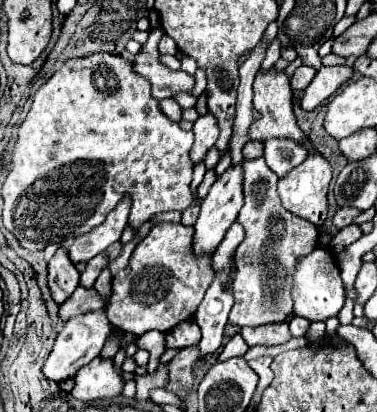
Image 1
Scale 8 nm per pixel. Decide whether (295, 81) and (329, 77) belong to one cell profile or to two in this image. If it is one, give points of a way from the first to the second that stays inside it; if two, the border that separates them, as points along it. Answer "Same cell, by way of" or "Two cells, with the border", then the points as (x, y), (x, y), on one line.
Two cells, with the border (302, 91), (304, 91), (310, 85), (310, 82), (312, 82), (312, 80), (314, 79), (314, 76), (317, 74), (317, 71)

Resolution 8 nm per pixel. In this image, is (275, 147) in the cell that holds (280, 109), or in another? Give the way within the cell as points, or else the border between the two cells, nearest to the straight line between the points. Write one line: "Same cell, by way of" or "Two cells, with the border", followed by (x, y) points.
Two cells, with the border (263, 141), (273, 137), (291, 138), (292, 140), (296, 140), (296, 142), (305, 144), (308, 149)

